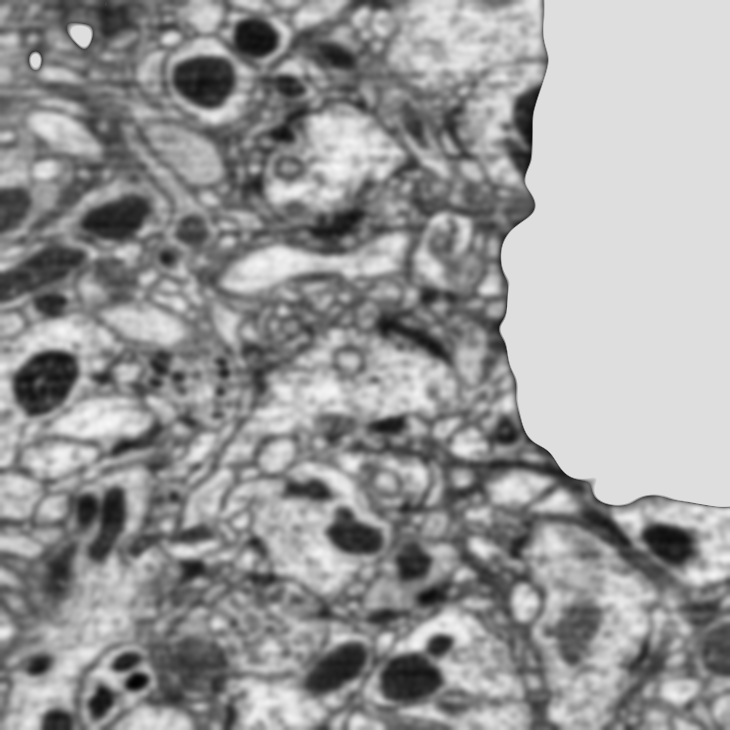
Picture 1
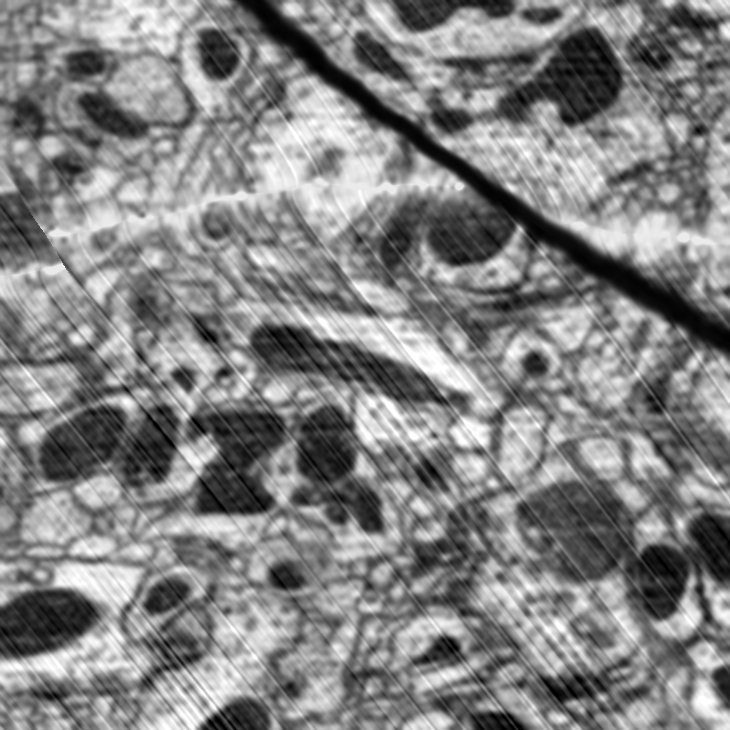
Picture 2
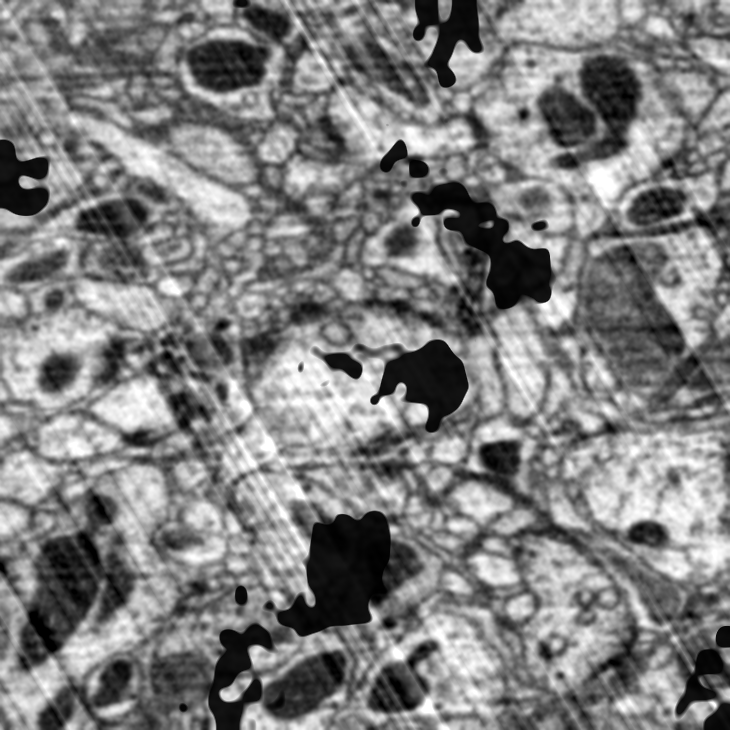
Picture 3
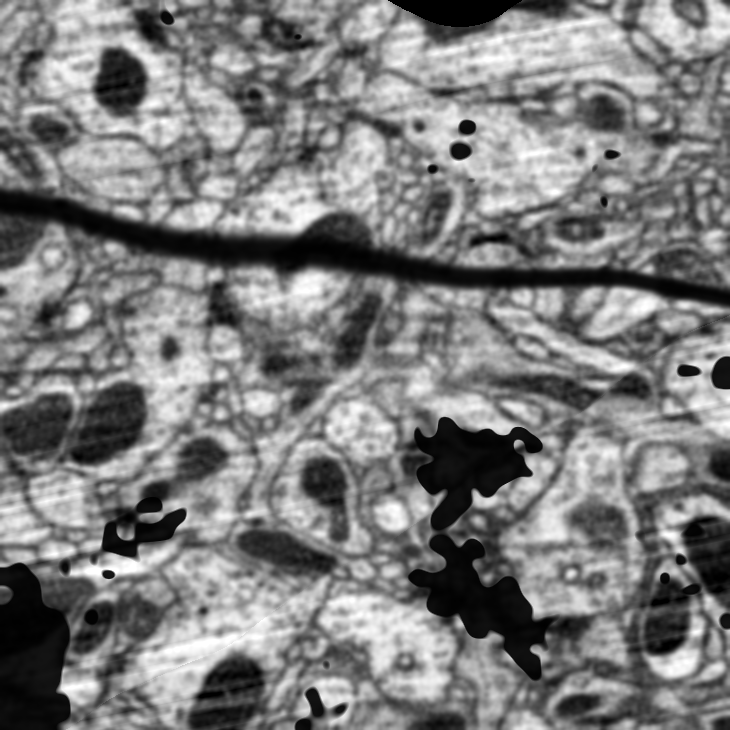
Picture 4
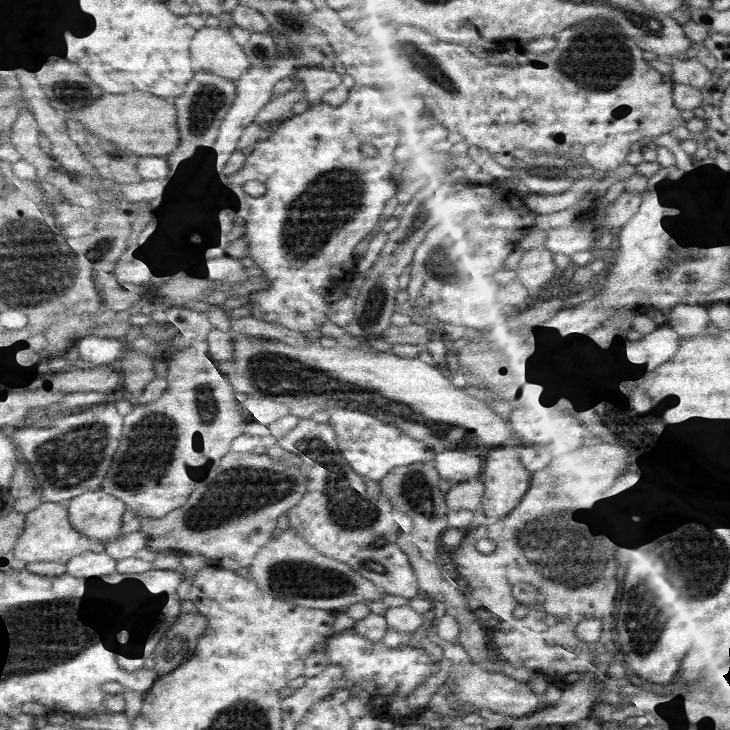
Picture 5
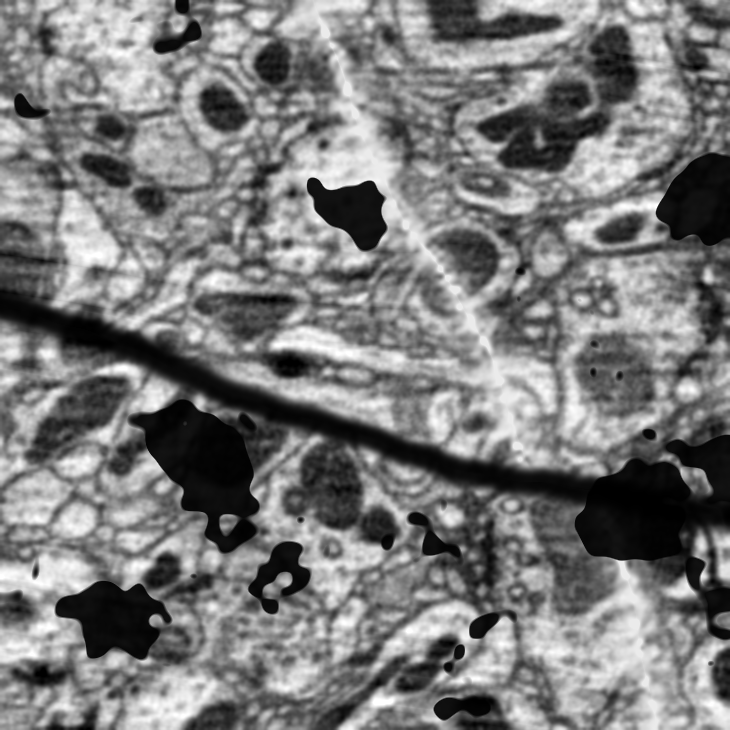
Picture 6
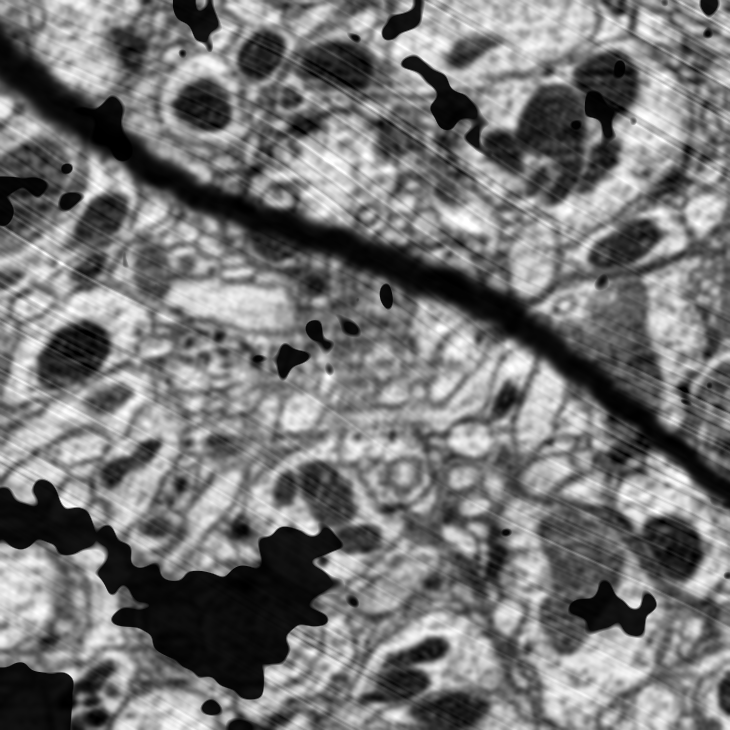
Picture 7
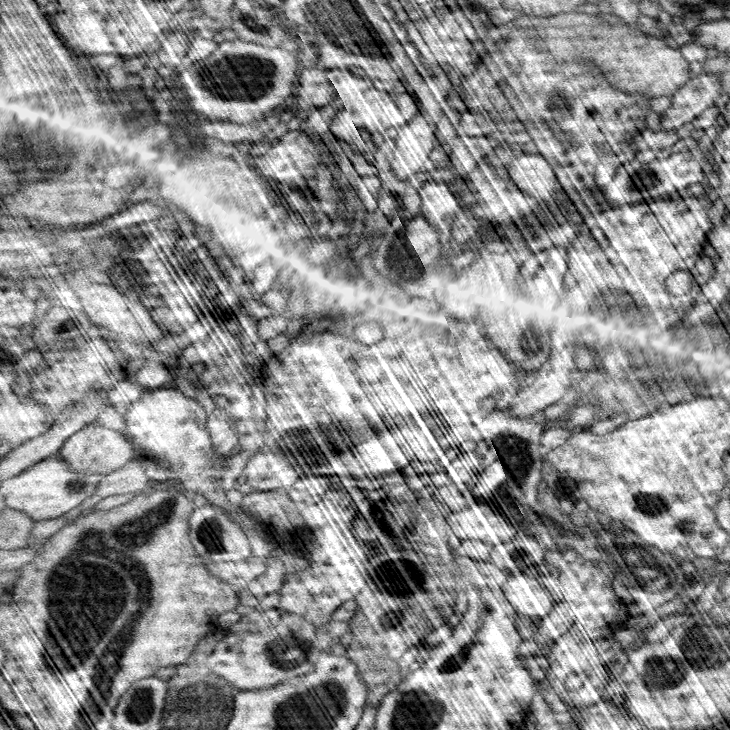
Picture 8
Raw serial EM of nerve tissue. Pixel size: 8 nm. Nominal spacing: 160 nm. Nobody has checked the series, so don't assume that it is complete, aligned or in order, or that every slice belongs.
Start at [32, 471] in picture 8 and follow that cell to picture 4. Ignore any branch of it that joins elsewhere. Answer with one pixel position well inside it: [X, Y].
[11, 521]

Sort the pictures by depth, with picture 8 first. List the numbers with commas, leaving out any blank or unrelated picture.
8, 3, 1, 7, 6, 2, 5, 4

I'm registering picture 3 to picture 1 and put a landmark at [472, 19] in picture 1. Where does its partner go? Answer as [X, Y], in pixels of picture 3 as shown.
[487, 10]

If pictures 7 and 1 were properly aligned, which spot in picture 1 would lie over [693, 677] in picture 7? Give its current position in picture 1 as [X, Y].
[694, 692]

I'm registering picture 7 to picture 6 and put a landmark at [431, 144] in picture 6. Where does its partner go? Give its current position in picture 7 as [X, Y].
[426, 162]

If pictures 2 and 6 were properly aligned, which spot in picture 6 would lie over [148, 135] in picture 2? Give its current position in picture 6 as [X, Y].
[155, 202]

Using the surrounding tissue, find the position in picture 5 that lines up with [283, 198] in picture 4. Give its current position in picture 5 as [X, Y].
[293, 148]

